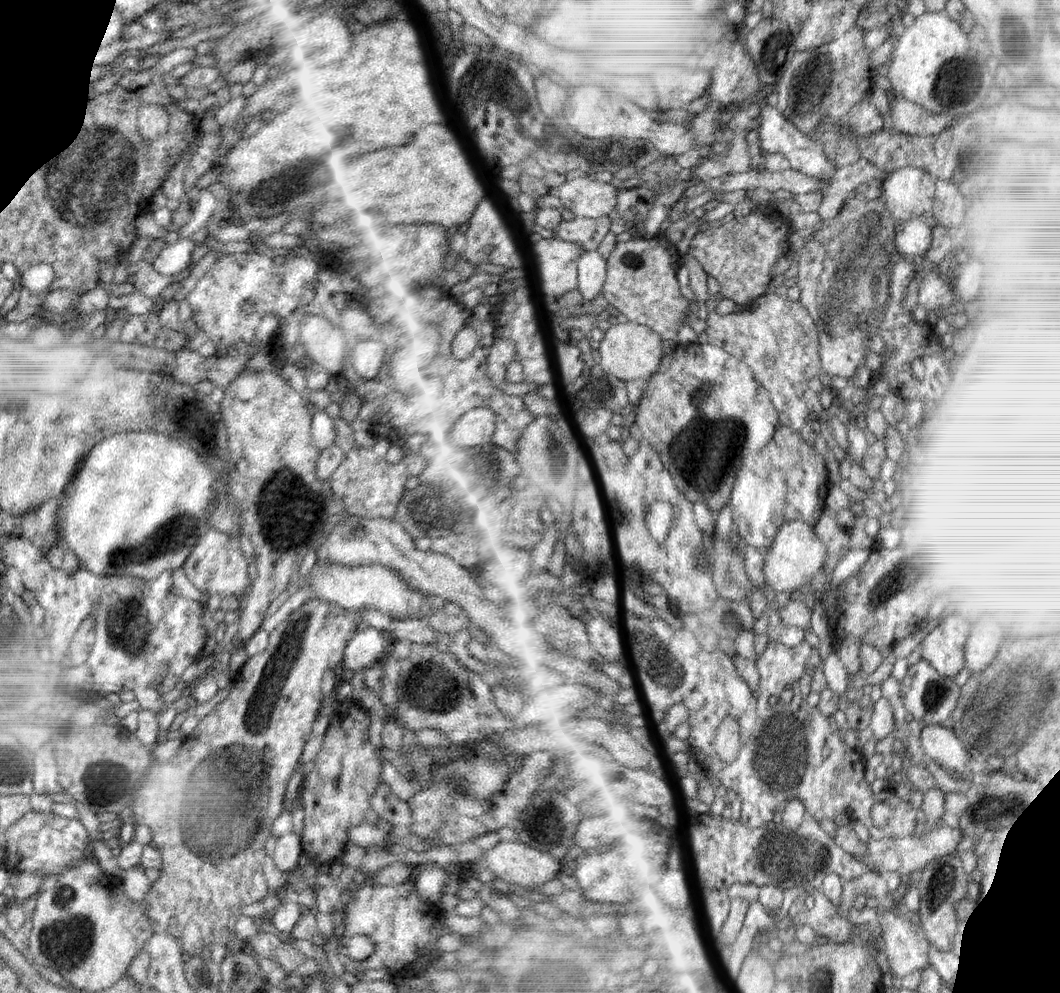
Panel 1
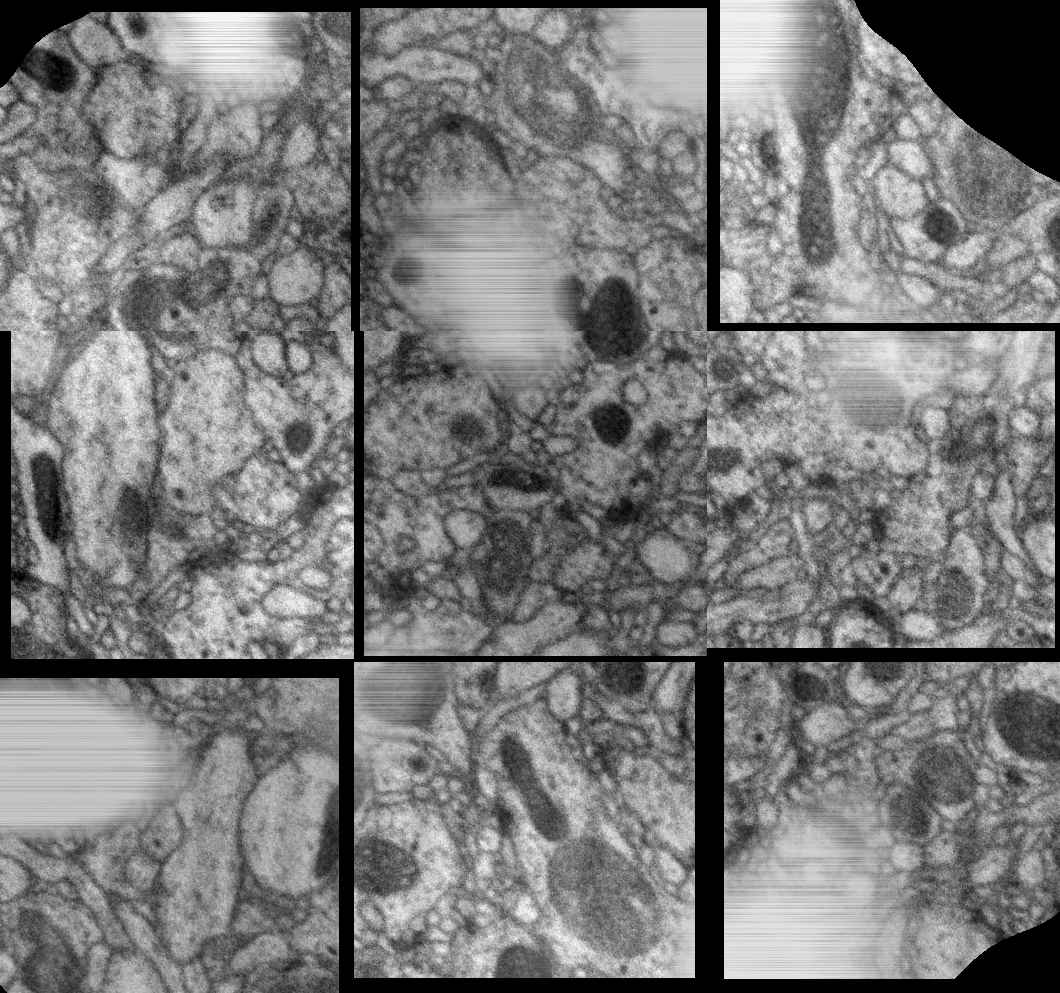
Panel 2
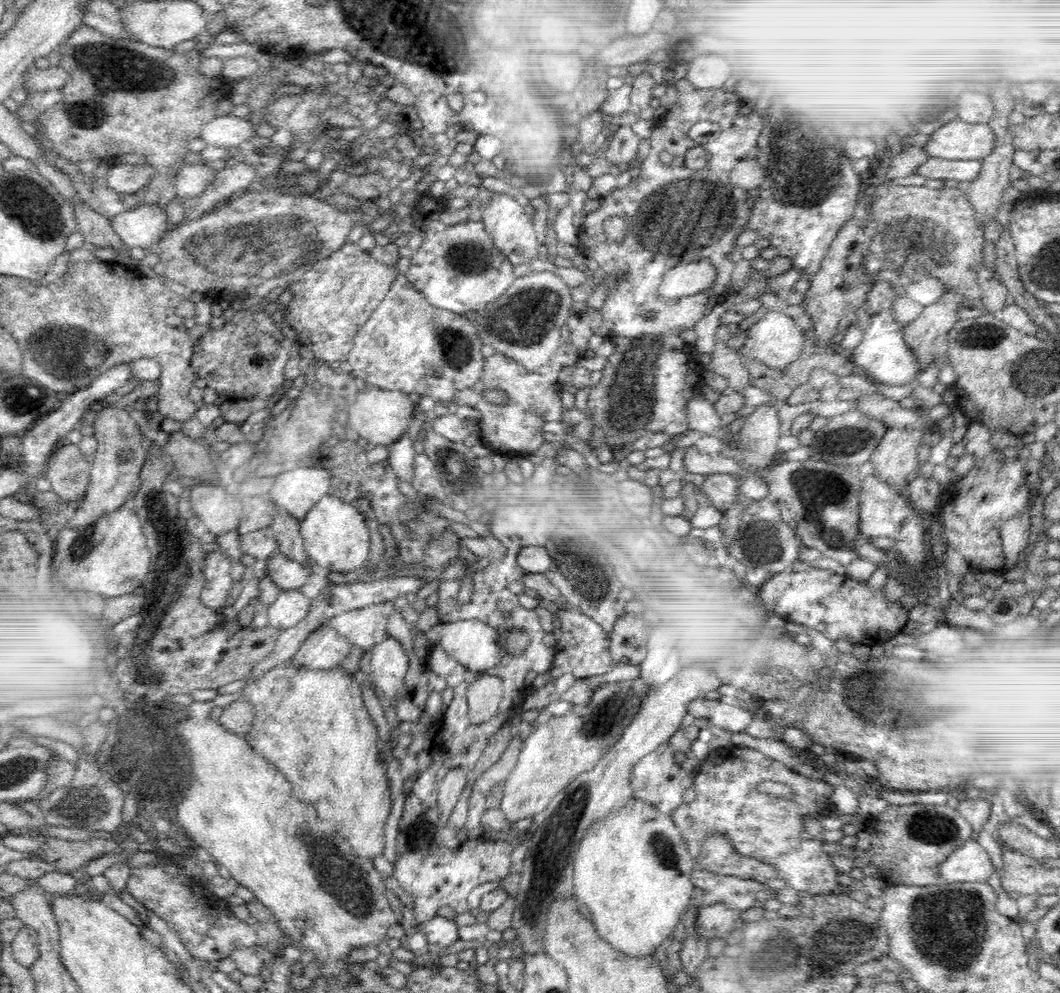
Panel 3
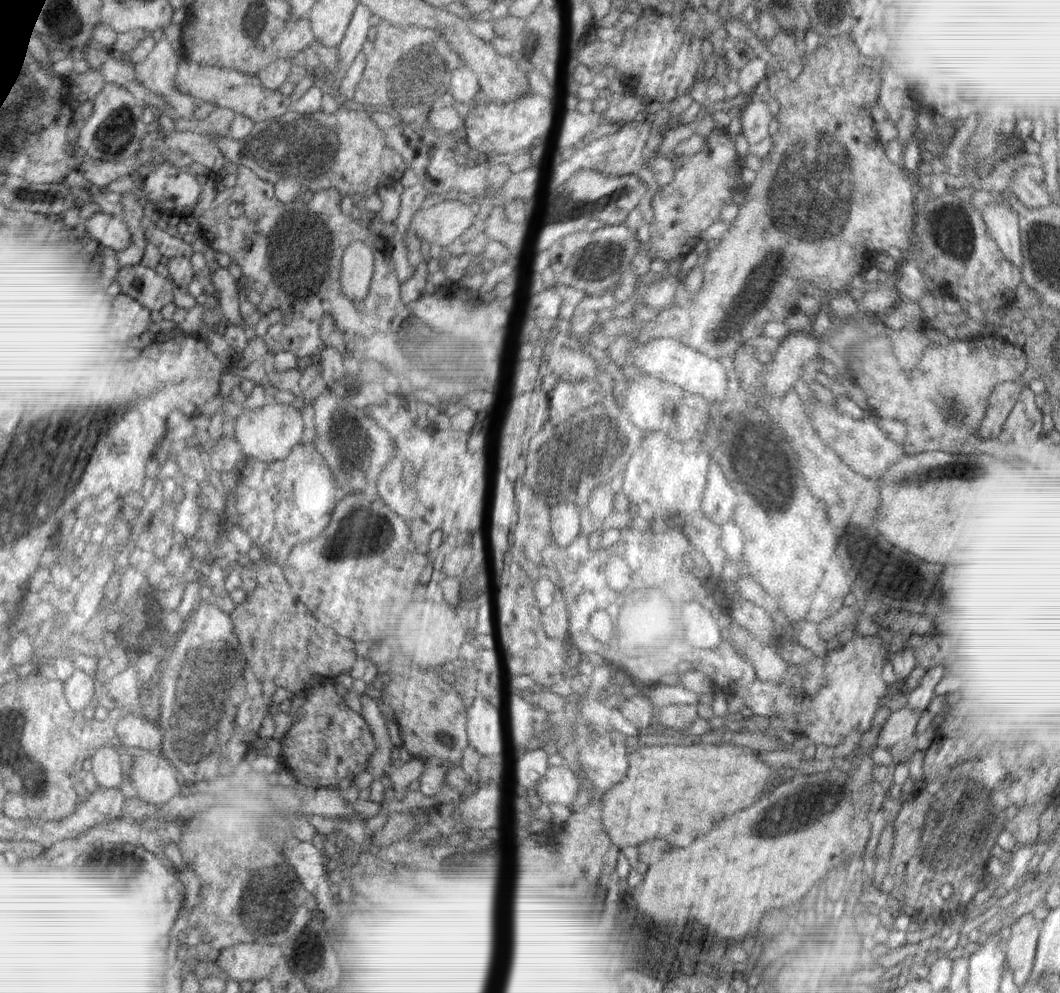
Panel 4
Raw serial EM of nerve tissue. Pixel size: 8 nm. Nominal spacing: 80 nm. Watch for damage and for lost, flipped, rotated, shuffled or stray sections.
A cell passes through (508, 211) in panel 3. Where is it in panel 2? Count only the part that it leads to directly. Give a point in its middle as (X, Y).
(726, 292)

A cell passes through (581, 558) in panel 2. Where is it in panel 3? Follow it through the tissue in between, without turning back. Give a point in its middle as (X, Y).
(637, 496)

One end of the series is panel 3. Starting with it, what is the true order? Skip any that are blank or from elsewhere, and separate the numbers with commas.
3, 4, 1, 2

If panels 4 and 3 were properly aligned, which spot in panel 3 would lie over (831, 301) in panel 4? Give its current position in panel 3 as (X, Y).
(788, 729)

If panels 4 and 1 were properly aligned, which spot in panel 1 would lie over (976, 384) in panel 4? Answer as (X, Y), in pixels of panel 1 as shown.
(102, 657)

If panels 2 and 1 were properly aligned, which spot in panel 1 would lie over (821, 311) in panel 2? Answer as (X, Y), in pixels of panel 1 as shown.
(824, 648)

